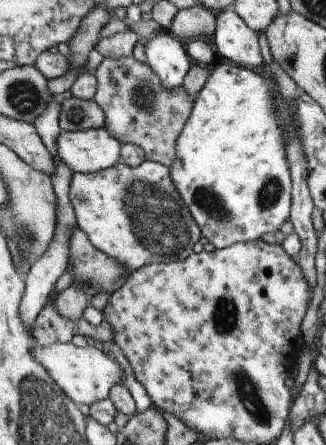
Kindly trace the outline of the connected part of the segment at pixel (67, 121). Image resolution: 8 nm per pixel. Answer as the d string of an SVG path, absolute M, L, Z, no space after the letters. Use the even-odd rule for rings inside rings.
M72 96L61 101L60 125L63 132L101 129L104 114L95 101Z

